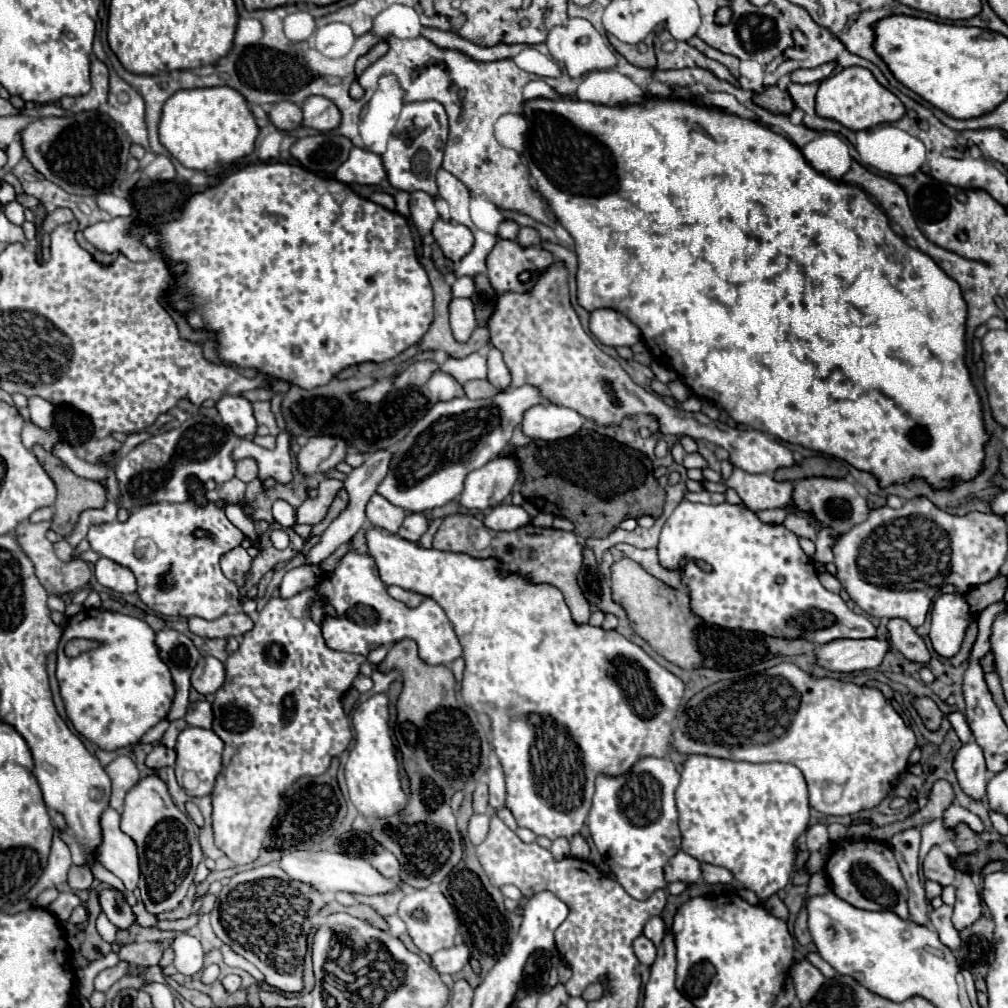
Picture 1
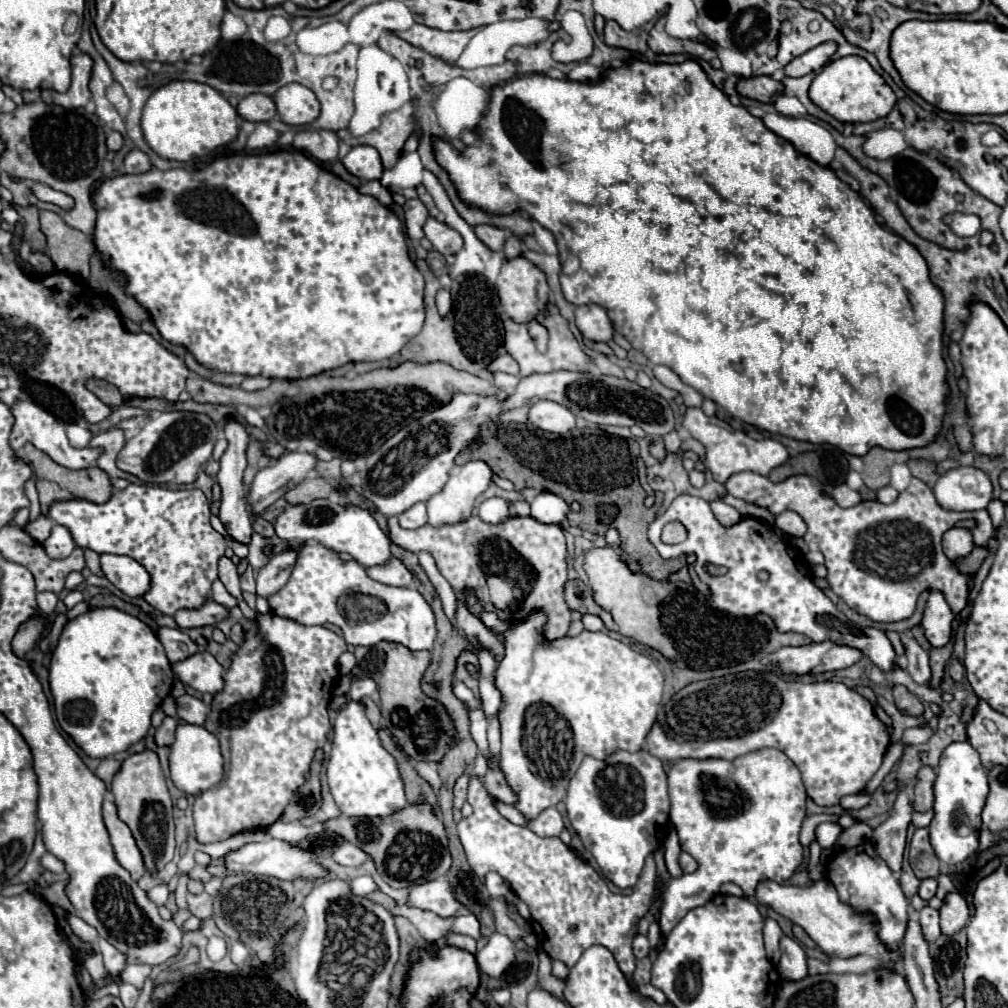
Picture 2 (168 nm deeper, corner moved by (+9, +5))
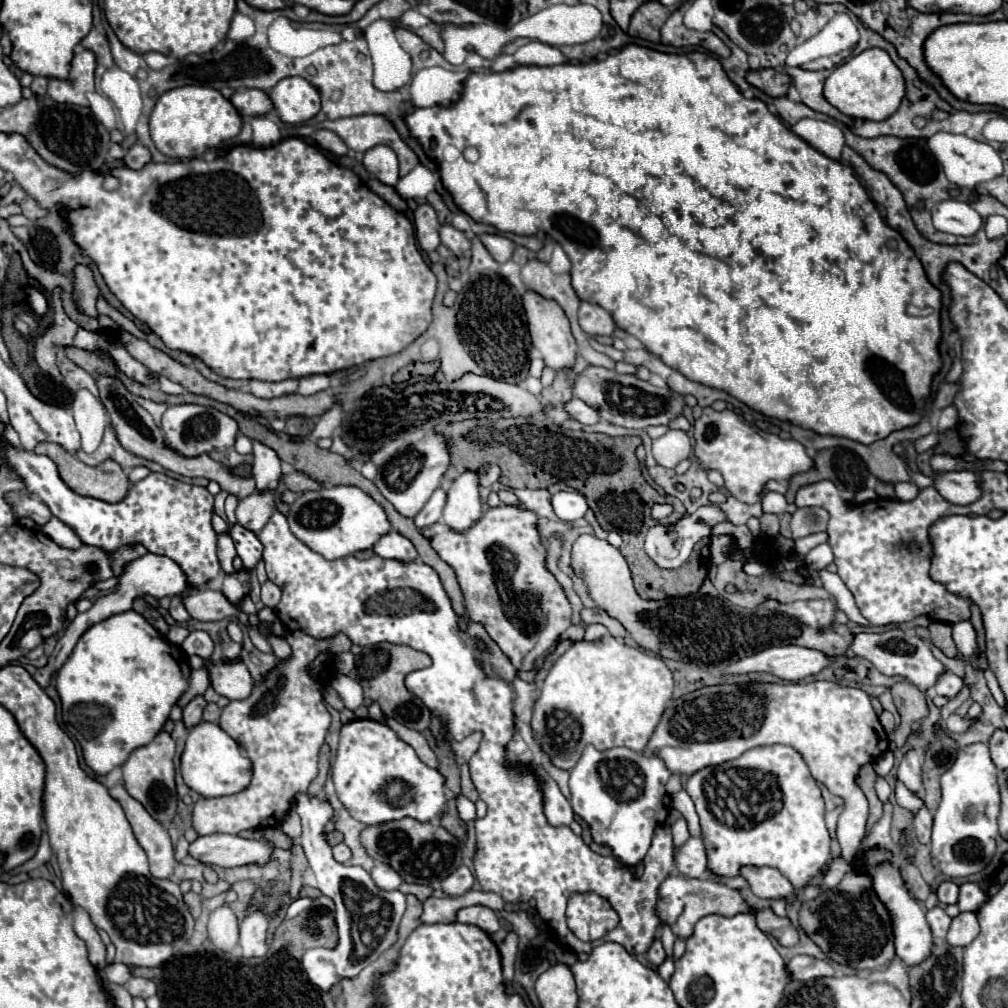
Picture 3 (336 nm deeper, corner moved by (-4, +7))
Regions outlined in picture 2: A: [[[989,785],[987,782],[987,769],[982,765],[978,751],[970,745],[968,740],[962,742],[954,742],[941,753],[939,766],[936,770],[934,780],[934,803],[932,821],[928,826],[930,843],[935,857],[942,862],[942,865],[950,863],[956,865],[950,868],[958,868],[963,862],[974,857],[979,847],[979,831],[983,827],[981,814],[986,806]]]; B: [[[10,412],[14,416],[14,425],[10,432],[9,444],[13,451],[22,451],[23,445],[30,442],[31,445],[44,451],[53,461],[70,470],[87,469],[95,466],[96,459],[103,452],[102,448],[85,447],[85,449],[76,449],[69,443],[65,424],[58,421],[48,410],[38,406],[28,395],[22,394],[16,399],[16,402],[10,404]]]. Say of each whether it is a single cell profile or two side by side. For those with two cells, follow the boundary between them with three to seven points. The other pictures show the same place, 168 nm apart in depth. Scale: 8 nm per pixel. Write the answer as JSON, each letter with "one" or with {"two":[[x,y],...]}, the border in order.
{"A":"one","B":"one"}

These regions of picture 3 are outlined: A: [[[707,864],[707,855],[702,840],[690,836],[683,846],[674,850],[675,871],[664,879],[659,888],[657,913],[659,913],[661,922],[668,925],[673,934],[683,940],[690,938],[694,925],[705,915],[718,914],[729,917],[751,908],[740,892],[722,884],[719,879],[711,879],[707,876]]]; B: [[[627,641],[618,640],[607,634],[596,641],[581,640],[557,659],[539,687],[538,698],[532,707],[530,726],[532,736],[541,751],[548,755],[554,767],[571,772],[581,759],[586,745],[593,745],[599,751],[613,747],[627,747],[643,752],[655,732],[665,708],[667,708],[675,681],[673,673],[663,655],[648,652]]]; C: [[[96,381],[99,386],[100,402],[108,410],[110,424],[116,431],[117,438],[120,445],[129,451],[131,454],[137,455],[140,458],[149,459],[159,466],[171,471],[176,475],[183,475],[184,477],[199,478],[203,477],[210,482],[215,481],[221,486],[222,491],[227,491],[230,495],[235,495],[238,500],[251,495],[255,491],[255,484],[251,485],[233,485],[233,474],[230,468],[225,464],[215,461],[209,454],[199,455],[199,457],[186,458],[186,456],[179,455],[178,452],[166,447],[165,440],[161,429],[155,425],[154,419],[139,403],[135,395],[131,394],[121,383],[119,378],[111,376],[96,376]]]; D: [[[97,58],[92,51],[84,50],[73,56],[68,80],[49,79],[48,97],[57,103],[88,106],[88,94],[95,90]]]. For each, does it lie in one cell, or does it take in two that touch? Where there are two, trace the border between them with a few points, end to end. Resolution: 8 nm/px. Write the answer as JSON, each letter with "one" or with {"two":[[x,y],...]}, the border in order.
{"A":{"two":[[675,871],[688,878],[708,876]]},"B":"one","C":"one","D":"one"}

